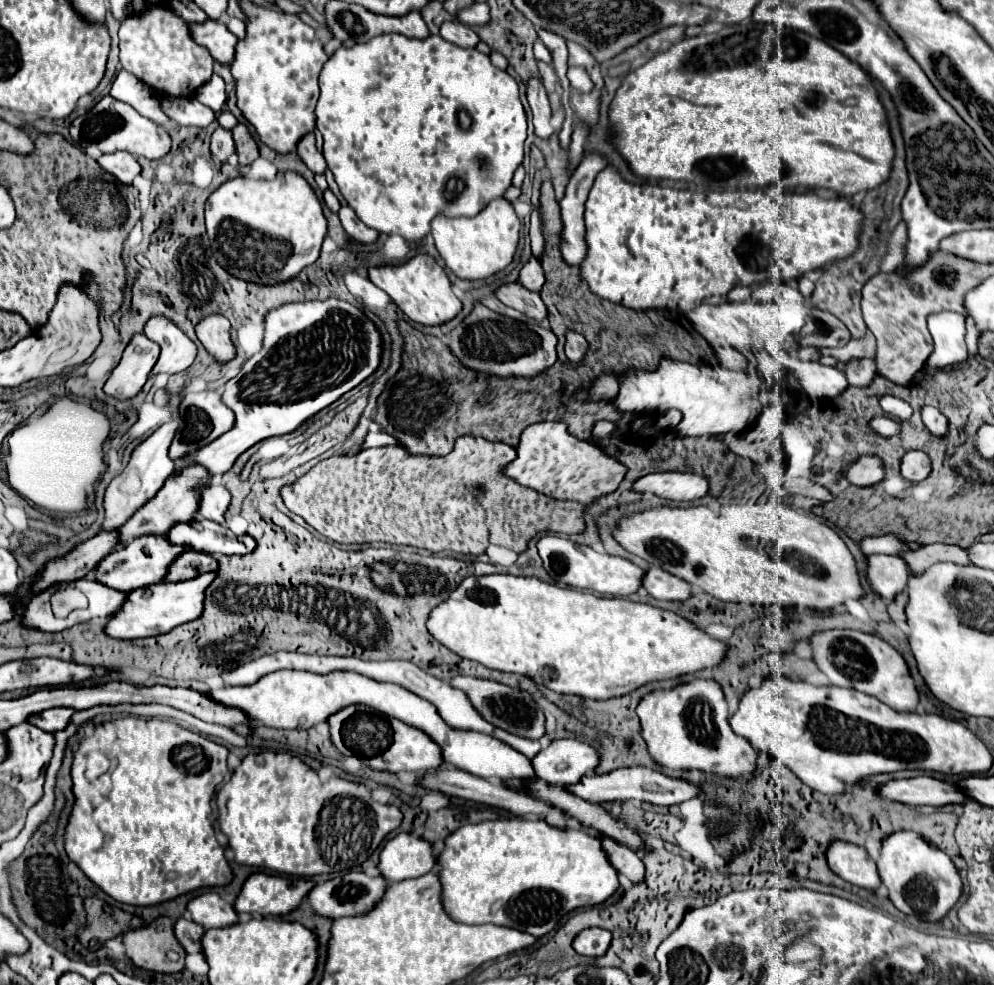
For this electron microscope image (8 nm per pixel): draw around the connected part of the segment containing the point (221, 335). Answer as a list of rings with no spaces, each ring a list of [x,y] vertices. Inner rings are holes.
[[[221,314],[207,316],[205,320],[201,320],[201,322],[195,326],[195,332],[197,332],[199,342],[205,346],[205,350],[207,350],[219,364],[231,362],[231,360],[237,356],[237,350],[235,350],[235,344],[233,344],[233,340],[231,340],[229,330],[231,330],[229,320],[227,320],[225,316],[221,316]]]

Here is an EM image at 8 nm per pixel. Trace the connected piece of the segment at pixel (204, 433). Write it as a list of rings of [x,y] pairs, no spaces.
[[[205,390],[205,392],[197,392],[197,394],[185,394],[185,398],[181,400],[181,428],[177,430],[173,442],[171,442],[171,448],[169,448],[169,458],[173,462],[179,462],[183,460],[183,456],[189,456],[193,452],[197,452],[199,448],[211,444],[213,440],[217,440],[221,434],[229,432],[235,424],[235,414],[223,404],[221,400],[221,394],[219,392],[213,392],[213,390]]]

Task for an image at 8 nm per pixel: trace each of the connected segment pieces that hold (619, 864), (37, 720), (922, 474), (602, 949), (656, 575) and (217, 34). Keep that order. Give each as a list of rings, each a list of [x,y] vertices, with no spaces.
[[[599,836],[603,840],[603,848],[609,852],[609,860],[611,864],[625,874],[633,884],[639,884],[645,880],[645,864],[641,862],[639,854],[635,854],[631,848],[623,848],[617,842],[607,840],[605,836]]]
[[[51,708],[47,712],[39,712],[37,716],[31,716],[29,724],[37,728],[45,728],[47,732],[57,732],[71,722],[73,714],[75,714],[73,708]]]
[[[911,450],[902,459],[901,474],[911,482],[921,482],[929,476],[931,462],[929,456],[923,451]]]
[[[587,928],[573,940],[575,952],[589,958],[603,956],[609,950],[609,944],[611,944],[611,932],[603,928]]]
[[[651,568],[645,574],[643,580],[643,588],[657,600],[687,600],[693,594],[691,584],[687,584],[685,580],[661,570],[661,568]]]
[[[205,20],[205,22],[191,22],[189,24],[191,38],[205,46],[211,56],[221,62],[223,66],[233,60],[233,46],[237,44],[237,38],[227,30],[225,24],[215,22],[215,20]]]

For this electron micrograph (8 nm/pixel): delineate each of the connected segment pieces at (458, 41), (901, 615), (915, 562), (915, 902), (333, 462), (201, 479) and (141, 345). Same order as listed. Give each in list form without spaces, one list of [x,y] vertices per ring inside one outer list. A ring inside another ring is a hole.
[[[445,22],[441,26],[441,38],[461,48],[475,48],[479,42],[479,36],[461,22]]]
[[[901,592],[901,594],[897,594],[897,598],[889,604],[889,608],[887,608],[887,612],[889,612],[889,616],[891,616],[891,620],[903,630],[903,632],[907,632],[907,622],[905,622],[905,604],[907,604],[907,600],[909,600],[909,596],[907,596],[907,592]]]
[[[929,544],[929,546],[921,546],[917,550],[909,550],[909,552],[901,552],[899,554],[905,564],[909,566],[909,570],[913,574],[921,574],[925,572],[929,566],[933,566],[935,562],[953,562],[953,564],[969,564],[967,558],[967,550],[959,548],[959,546],[947,546],[947,544]]]
[[[893,832],[885,838],[881,856],[877,860],[881,882],[889,890],[889,900],[897,910],[907,916],[937,922],[941,920],[959,900],[963,884],[953,860],[941,852],[935,844],[927,842],[917,832]]]
[[[461,436],[455,442],[453,452],[447,456],[415,456],[403,446],[389,448],[363,448],[357,454],[333,456],[321,460],[293,486],[281,490],[285,506],[305,518],[317,532],[339,544],[363,544],[363,542],[389,542],[411,544],[431,552],[461,552],[483,554],[489,544],[505,546],[517,554],[527,550],[527,542],[537,532],[553,534],[579,534],[583,532],[583,506],[577,502],[561,502],[531,488],[519,486],[505,478],[501,468],[515,458],[515,450],[507,444],[489,442],[485,438]]]
[[[189,464],[181,472],[171,474],[163,488],[149,500],[149,504],[141,506],[119,530],[121,530],[121,546],[125,546],[135,536],[145,536],[145,532],[169,532],[179,522],[189,522],[195,518],[199,510],[199,490],[211,484],[211,474],[201,464]]]
[[[145,334],[133,336],[133,340],[123,352],[121,362],[105,382],[103,392],[117,400],[135,398],[143,384],[147,382],[147,376],[155,366],[157,358],[159,358],[157,344],[153,344]]]

